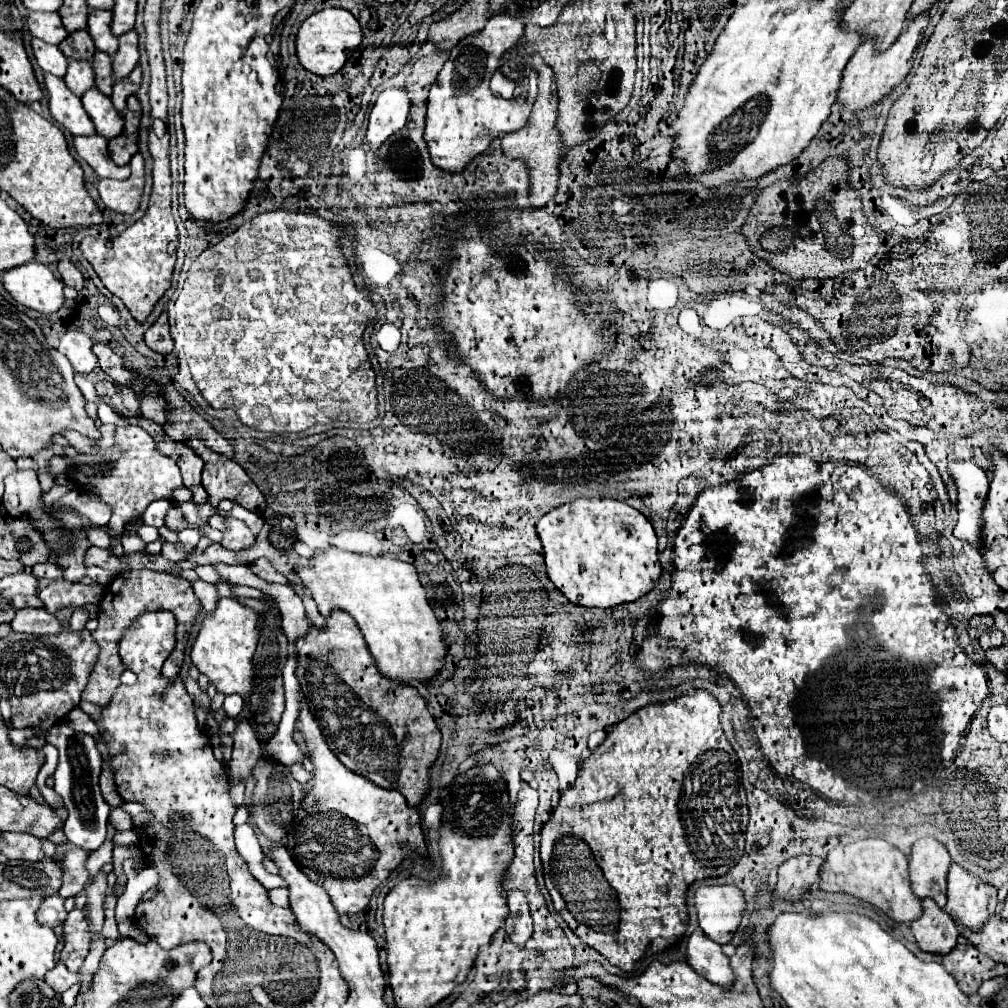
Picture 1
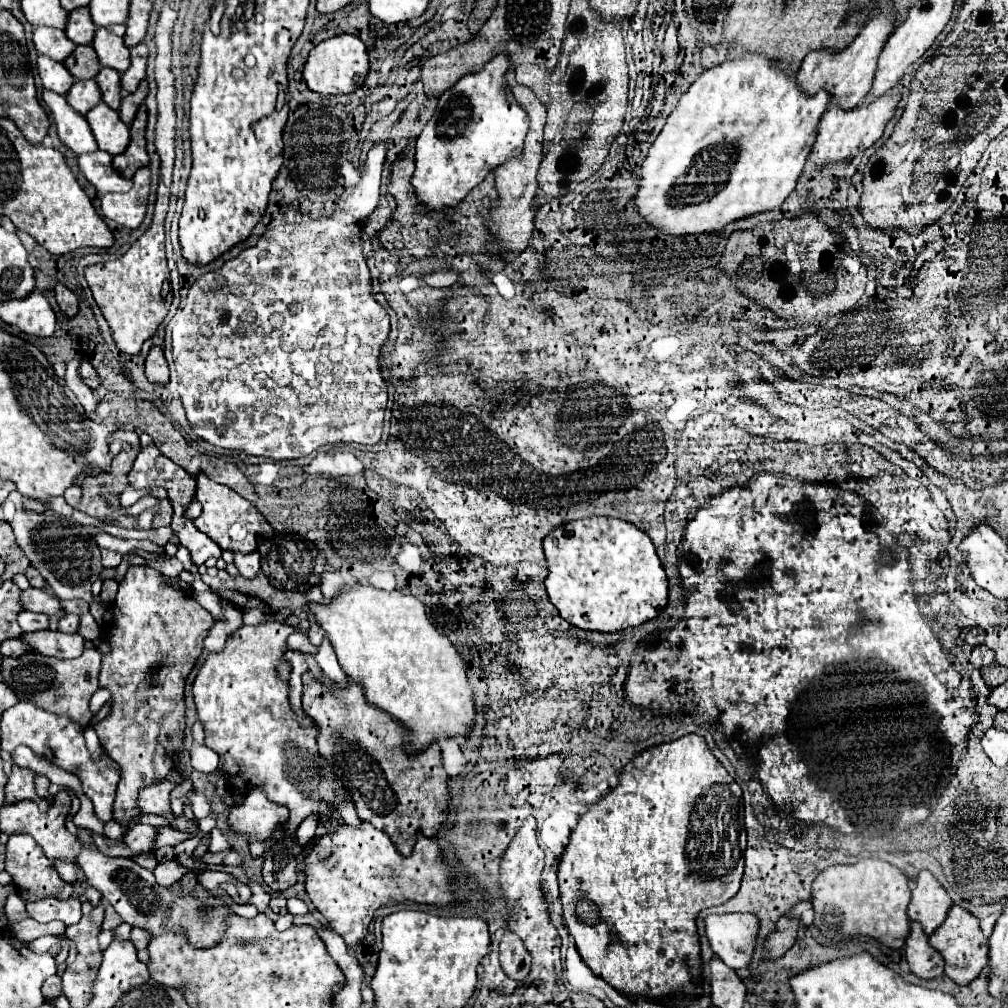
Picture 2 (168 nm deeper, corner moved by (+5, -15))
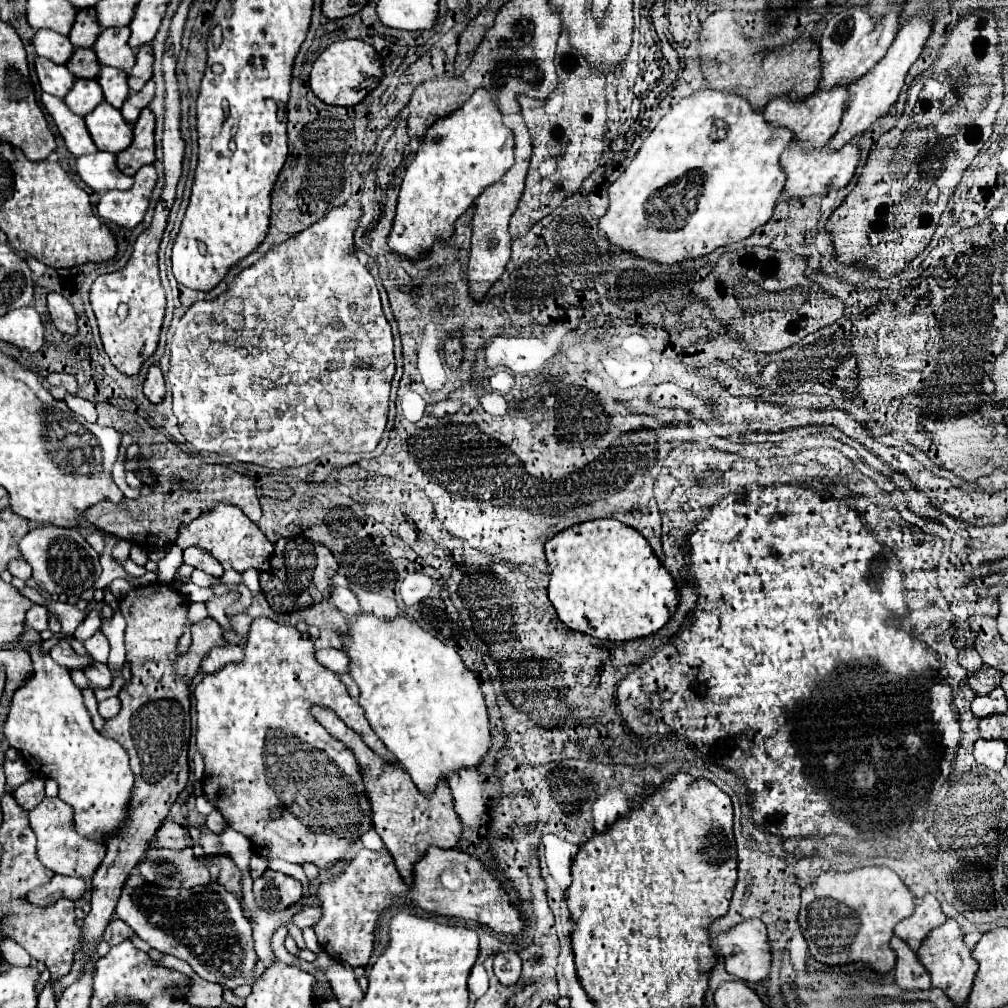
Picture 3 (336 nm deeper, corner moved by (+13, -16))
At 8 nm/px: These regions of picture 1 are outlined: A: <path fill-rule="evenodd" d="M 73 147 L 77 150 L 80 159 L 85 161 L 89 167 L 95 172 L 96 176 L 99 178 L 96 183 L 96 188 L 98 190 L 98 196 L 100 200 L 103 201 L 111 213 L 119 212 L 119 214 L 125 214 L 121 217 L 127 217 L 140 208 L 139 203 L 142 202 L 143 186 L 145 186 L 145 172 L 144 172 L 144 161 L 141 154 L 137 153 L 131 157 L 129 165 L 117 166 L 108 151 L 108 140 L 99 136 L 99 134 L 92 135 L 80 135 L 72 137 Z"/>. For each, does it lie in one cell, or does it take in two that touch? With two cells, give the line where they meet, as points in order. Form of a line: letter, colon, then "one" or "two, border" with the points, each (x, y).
A: two, border (129, 165), (129, 174), (125, 179), (119, 180), (108, 177), (101, 177), (99, 179)

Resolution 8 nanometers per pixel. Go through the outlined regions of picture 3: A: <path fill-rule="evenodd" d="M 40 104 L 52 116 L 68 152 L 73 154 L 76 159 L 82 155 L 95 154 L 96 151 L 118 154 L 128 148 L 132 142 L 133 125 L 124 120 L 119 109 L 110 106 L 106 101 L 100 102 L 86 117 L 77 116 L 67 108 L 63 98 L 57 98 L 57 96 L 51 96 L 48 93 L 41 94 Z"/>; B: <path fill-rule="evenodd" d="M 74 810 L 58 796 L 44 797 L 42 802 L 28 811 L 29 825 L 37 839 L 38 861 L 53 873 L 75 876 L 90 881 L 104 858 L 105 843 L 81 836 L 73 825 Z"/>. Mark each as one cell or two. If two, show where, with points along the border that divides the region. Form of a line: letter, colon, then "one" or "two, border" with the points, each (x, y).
A: two, border (84, 117), (85, 128), (98, 150)
B: one

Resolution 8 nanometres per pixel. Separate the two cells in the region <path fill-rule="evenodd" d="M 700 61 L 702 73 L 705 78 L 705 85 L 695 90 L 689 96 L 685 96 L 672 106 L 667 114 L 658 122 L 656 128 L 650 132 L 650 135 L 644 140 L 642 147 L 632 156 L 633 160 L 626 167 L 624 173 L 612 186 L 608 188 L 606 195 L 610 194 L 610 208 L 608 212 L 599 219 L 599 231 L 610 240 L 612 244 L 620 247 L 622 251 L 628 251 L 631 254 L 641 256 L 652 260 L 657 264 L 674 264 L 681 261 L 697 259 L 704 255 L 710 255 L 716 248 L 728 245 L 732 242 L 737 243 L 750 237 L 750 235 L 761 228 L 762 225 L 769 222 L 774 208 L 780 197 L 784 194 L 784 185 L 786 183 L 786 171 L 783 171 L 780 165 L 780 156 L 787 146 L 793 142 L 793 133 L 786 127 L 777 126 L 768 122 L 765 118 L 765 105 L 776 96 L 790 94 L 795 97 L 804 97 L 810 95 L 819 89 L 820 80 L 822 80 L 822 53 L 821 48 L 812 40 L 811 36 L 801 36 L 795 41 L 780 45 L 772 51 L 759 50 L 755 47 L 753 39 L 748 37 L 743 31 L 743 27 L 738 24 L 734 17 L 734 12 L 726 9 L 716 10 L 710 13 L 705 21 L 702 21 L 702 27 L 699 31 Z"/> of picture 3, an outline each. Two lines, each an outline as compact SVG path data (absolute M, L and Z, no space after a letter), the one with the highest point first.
M726 8L710 13L702 21L699 40L701 68L707 87L741 94L753 108L765 109L766 103L776 96L790 94L800 99L819 89L822 80L821 48L807 34L772 51L759 50L738 24L734 12Z
M703 85L689 96L685 96L672 106L667 114L662 117L654 130L644 140L642 147L632 156L633 160L626 167L624 173L612 186L608 188L606 195L610 194L610 208L608 212L599 219L599 231L610 240L612 244L620 247L622 251L652 260L657 264L674 264L681 261L697 259L704 255L710 255L716 248L737 243L750 237L750 235L769 222L774 208L780 197L784 194L786 183L786 171L780 165L780 156L787 146L793 142L793 133L786 127L777 126L768 122L765 118L764 109L753 108L744 96L734 91L724 89L713 89Z

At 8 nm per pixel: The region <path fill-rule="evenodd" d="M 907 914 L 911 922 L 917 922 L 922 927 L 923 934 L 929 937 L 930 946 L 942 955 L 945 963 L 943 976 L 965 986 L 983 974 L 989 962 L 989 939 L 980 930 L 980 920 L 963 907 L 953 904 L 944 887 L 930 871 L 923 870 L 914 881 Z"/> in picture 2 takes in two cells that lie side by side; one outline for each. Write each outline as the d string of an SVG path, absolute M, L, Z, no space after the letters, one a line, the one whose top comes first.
M923 870L914 881L912 901L907 914L911 922L917 922L927 937L946 920L953 901L938 879L928 870Z
M953 904L946 920L930 935L929 943L938 954L942 955L944 965L943 976L954 983L965 986L983 974L989 962L989 939L980 930L980 920L958 905Z

